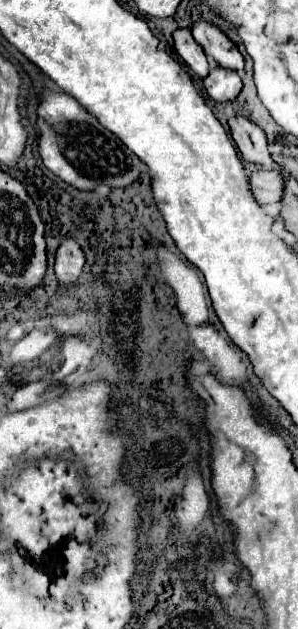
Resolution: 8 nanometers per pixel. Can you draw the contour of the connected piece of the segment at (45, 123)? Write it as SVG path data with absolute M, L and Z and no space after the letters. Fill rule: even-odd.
M43 92L41 104L37 110L37 126L41 130L39 152L43 164L61 180L71 184L77 190L93 190L99 184L109 188L127 188L139 180L143 172L143 162L105 126L93 118L73 96ZM75 180L75 182L71 182Z

